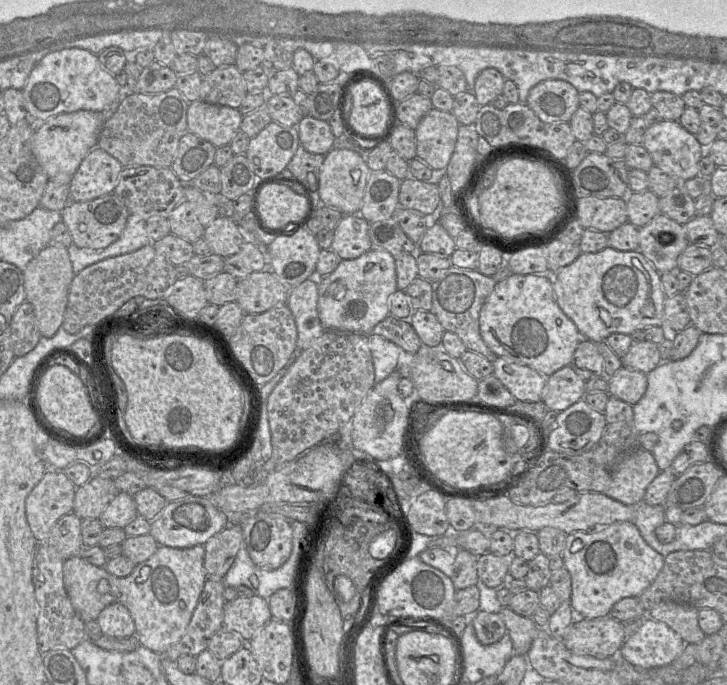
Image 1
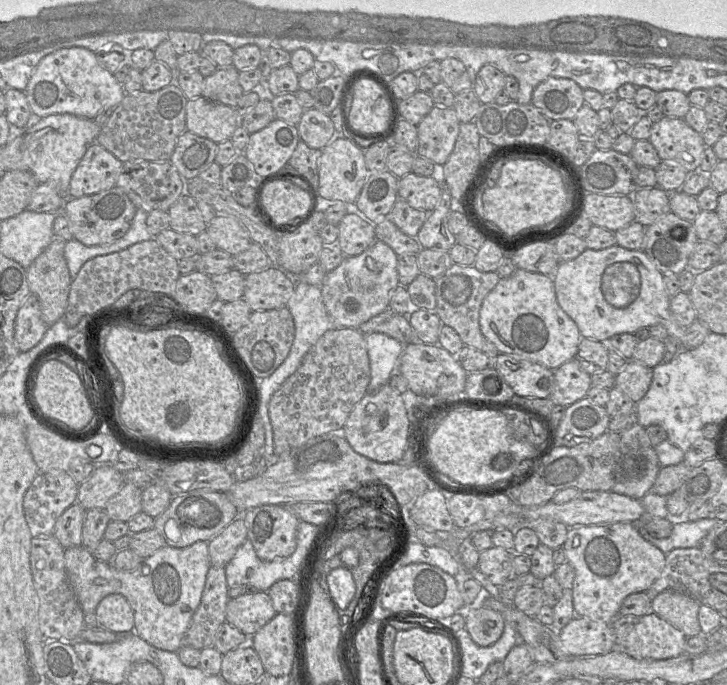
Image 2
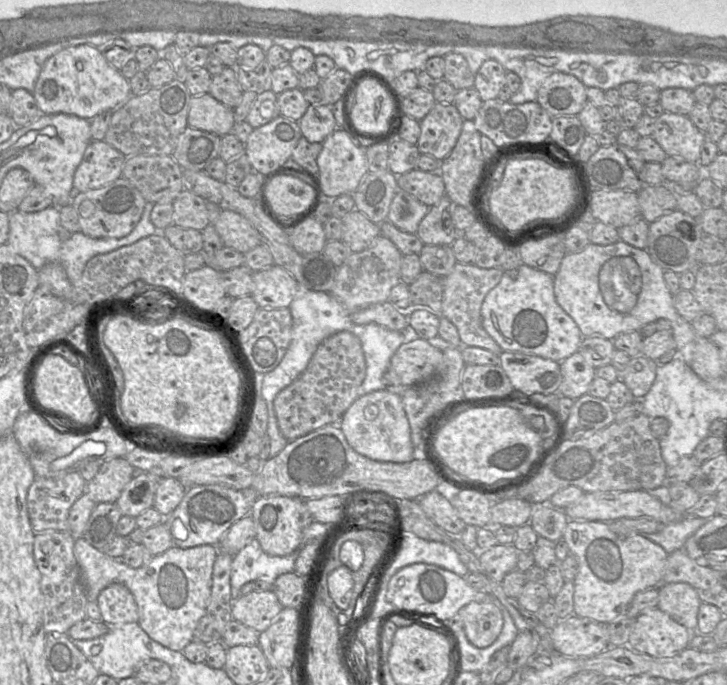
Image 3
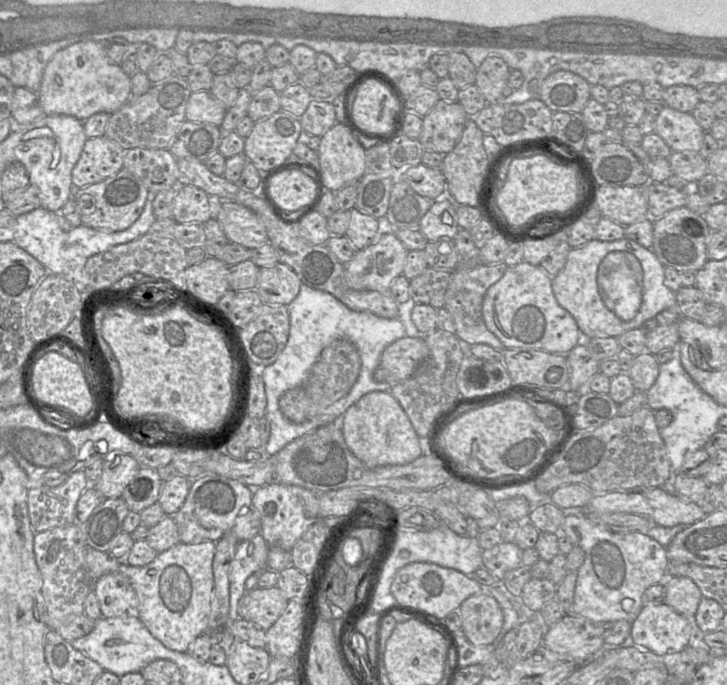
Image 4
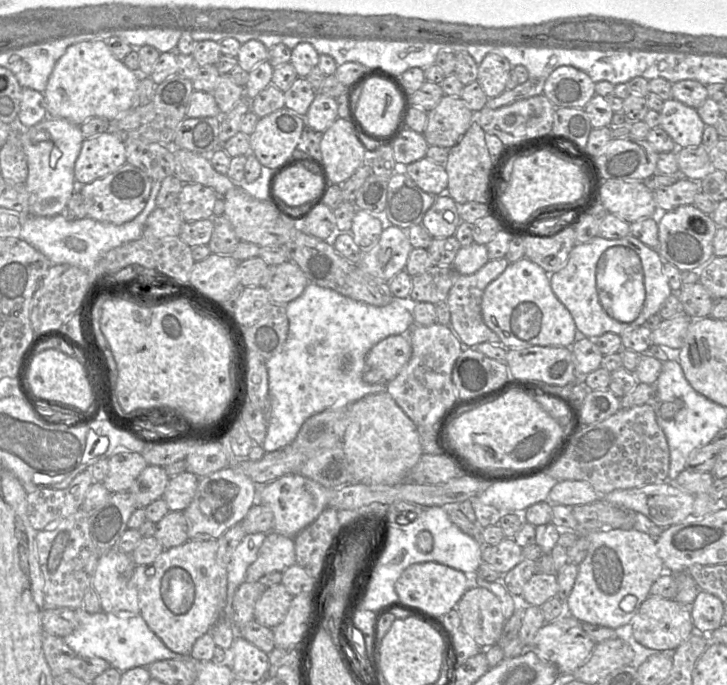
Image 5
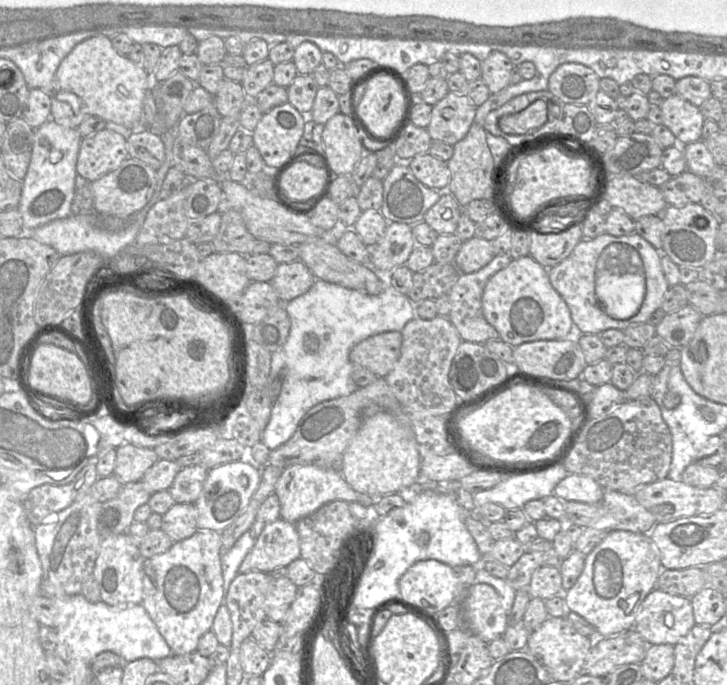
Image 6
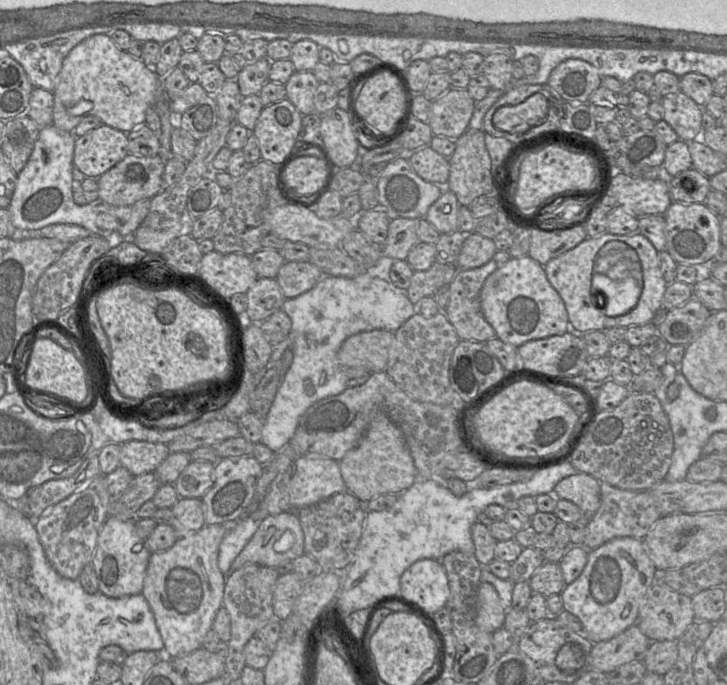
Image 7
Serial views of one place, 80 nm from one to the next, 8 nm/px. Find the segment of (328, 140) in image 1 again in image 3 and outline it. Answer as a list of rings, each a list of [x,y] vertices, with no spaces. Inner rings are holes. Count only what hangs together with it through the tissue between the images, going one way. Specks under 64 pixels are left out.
[[[309,104],[298,125],[311,143],[322,143],[337,128],[330,106],[324,104]]]

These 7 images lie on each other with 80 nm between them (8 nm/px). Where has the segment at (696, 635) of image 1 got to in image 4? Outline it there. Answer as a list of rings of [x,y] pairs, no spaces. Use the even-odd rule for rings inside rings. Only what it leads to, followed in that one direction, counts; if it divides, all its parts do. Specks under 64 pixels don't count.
[[[667,576],[663,583],[666,591],[664,603],[686,617],[695,629],[695,614],[703,598],[698,586],[684,576]]]

